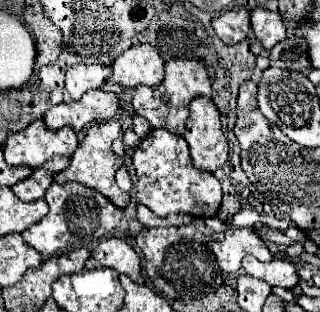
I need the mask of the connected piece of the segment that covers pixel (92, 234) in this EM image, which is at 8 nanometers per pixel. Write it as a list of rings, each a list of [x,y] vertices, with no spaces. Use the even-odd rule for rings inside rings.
[[[51,183],[45,193],[45,201],[49,205],[49,213],[39,223],[21,233],[23,239],[41,255],[57,255],[71,247],[93,245],[101,241],[107,233],[111,233],[119,225],[123,215],[123,211],[113,205],[105,195],[81,183]]]

